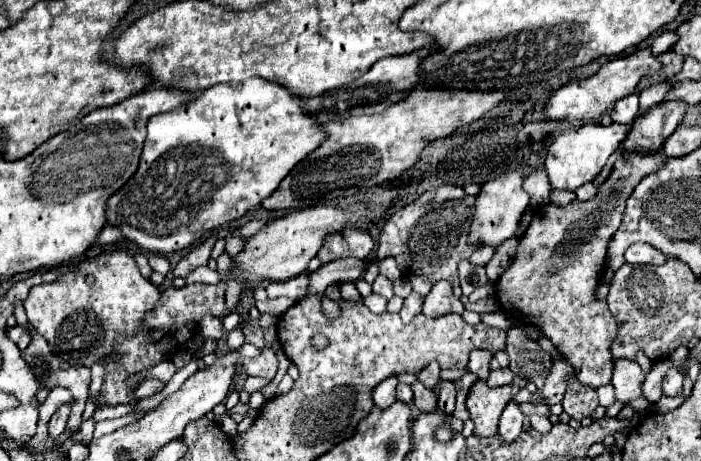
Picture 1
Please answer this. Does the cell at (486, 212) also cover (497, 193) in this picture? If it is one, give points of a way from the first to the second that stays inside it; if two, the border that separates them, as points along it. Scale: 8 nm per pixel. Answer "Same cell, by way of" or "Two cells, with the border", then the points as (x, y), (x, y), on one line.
Same cell, by way of (494, 205)

